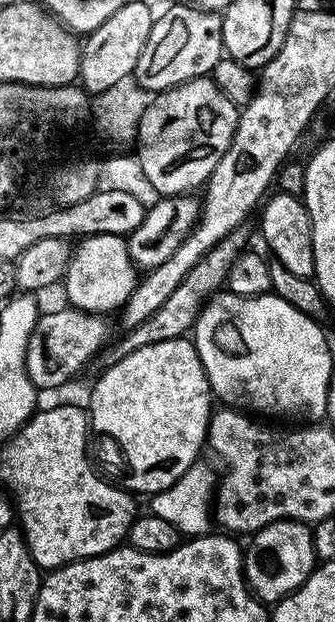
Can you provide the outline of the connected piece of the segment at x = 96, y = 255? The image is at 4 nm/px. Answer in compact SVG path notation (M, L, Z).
M89 235L74 244L61 287L67 290L67 299L71 302L68 304L74 310L103 315L107 311L118 312L133 293L136 282L137 268L129 257L126 238L121 235Z

